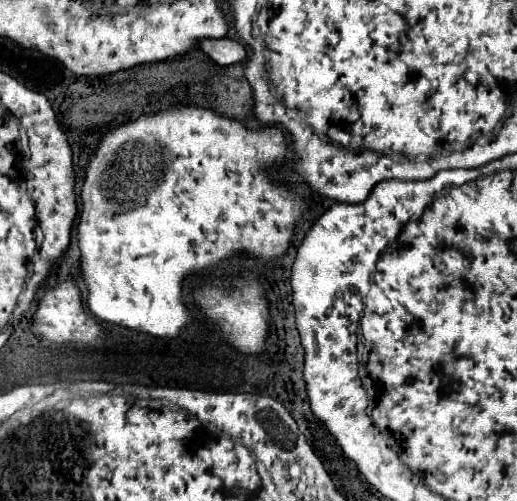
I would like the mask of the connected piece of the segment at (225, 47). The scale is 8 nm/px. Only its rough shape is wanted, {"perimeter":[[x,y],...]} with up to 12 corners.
{"perimeter":[[203,40],[199,48],[217,64],[231,66],[247,58],[241,42]]}

